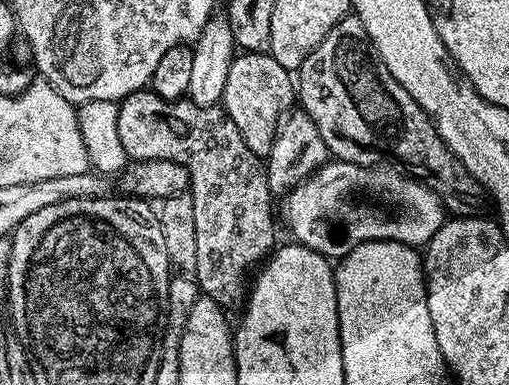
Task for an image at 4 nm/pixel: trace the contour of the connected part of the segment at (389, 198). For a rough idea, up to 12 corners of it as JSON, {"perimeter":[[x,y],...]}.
{"perimeter":[[329,161],[283,196],[295,242],[423,248],[442,201],[388,165]]}

